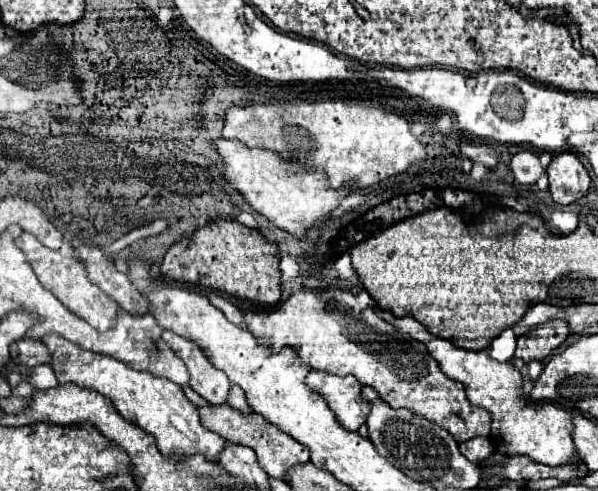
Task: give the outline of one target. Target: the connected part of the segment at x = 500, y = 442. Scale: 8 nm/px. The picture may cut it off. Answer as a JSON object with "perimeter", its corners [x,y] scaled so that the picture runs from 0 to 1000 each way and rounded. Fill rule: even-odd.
{"perimeter":[[[632,637],[642,654],[656,658],[666,674],[686,678],[692,690],[706,695],[712,711],[722,719],[722,727],[732,735],[742,764],[766,776],[779,792],[779,809],[786,825],[806,829],[823,845],[823,906],[833,923],[846,931],[880,927],[896,943],[936,951],[953,947],[960,939],[973,939],[973,931],[963,923],[960,898],[957,898],[957,841],[946,833],[936,833],[923,821],[886,821],[870,800],[866,788],[873,784],[870,756],[860,752],[856,739],[833,739],[826,735],[816,715],[779,715],[753,695],[739,695],[736,686],[722,682],[709,662],[702,662],[692,646],[659,646],[656,637]]]}

